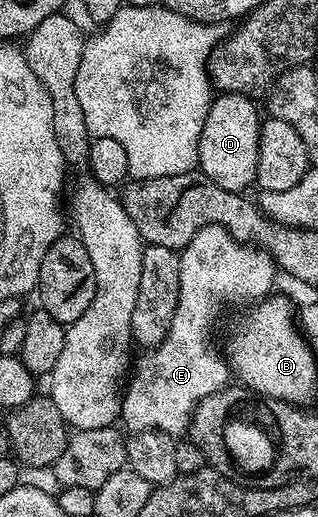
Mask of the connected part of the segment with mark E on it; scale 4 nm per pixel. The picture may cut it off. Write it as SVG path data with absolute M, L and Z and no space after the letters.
M212 224L198 228L195 238L191 238L187 247L180 249L179 255L179 298L175 314L171 318L171 326L160 344L150 351L153 353L143 357L138 364L136 361L135 371L132 373L133 381L131 376L121 396L119 420L126 429L129 427L129 432L133 434L164 432L167 436L177 438L188 433L189 423L193 421L193 412L199 404L211 394L221 391L231 380L230 361L221 357L221 352L213 341L213 327L216 326L221 311L228 304L256 305L274 291L275 265L272 258L256 246L246 246L231 238L222 227Z

